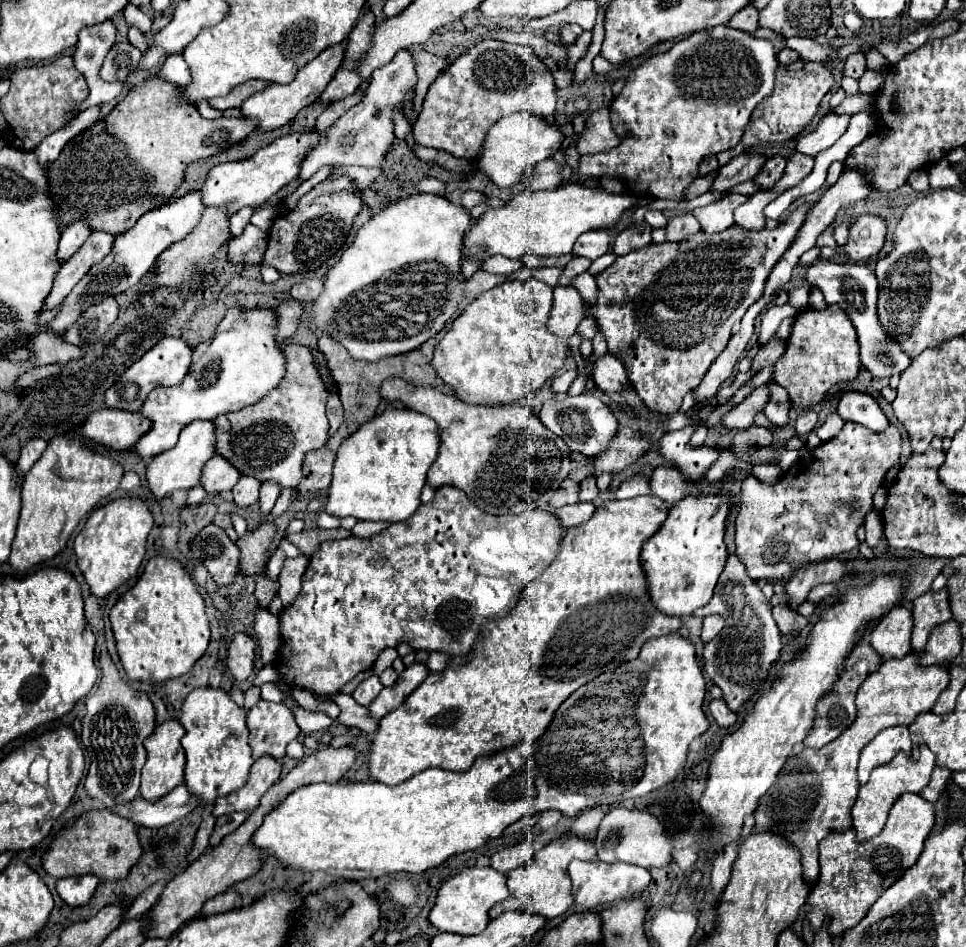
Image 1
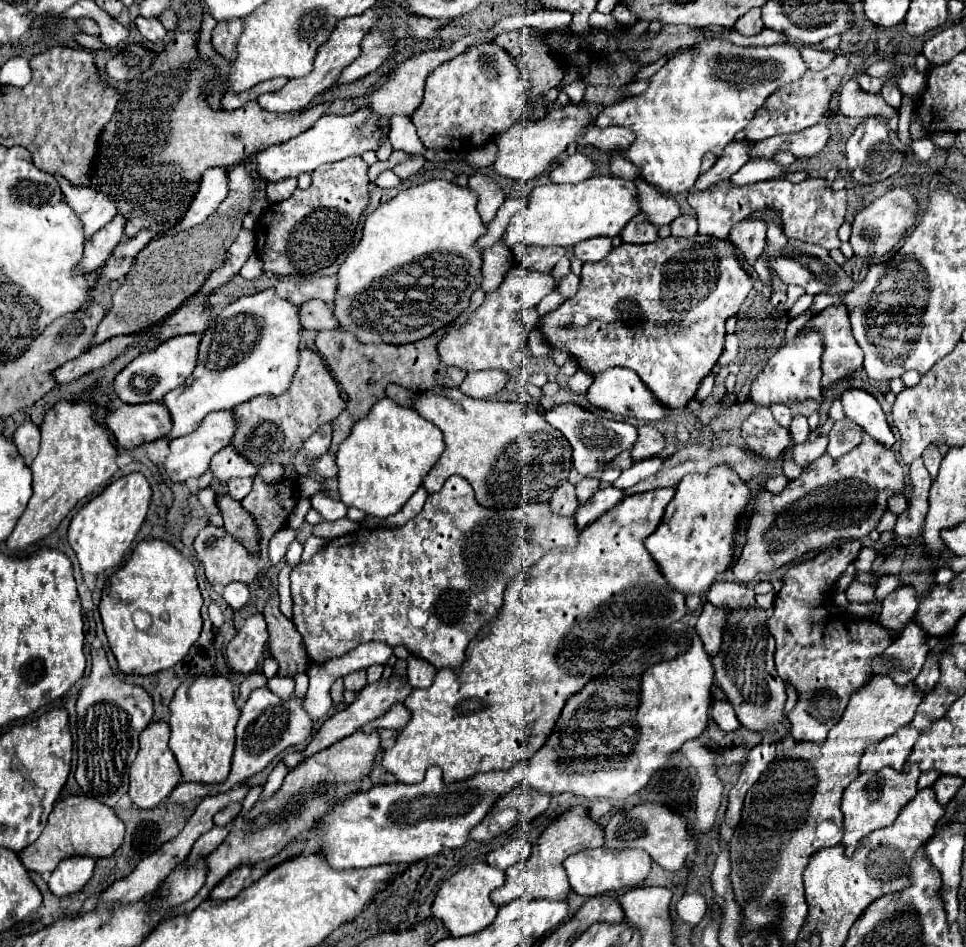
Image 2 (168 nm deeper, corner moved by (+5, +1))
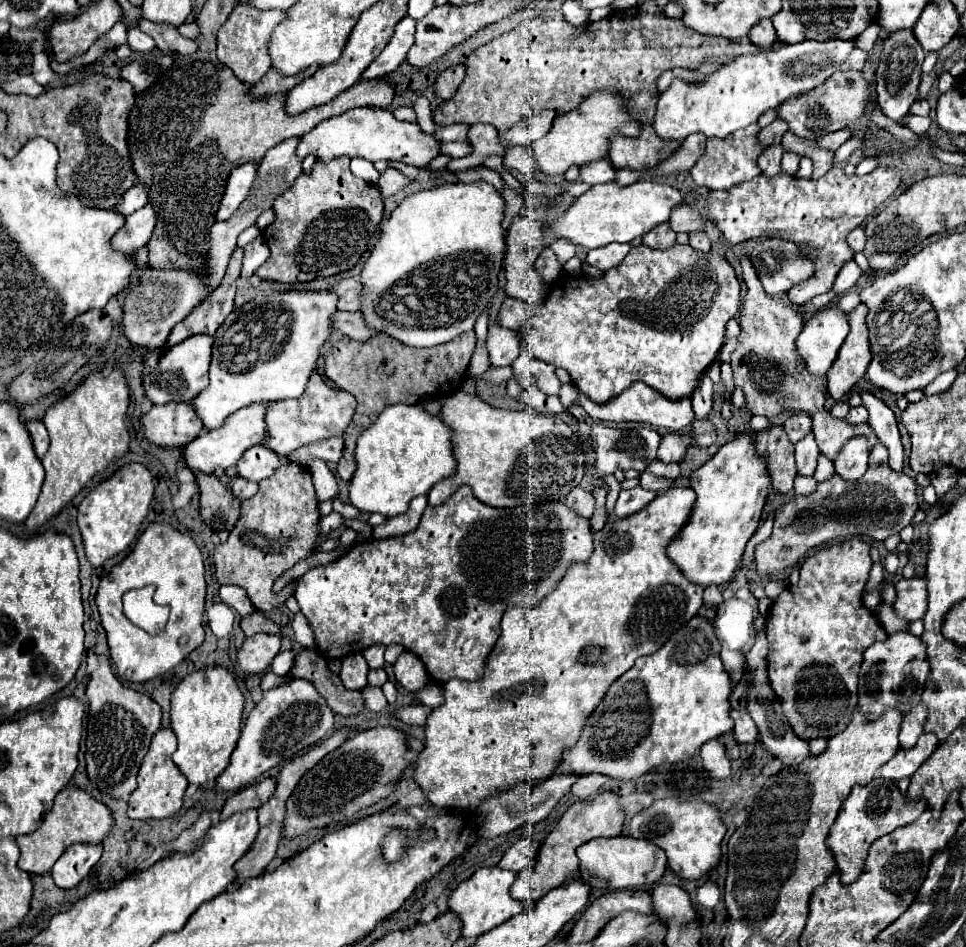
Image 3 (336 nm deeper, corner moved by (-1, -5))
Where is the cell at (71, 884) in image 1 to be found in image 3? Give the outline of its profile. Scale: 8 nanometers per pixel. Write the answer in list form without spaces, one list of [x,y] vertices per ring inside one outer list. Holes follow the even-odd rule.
[[[74,844],[52,866],[52,878],[58,888],[74,888],[88,876],[92,866],[102,856],[102,844]]]

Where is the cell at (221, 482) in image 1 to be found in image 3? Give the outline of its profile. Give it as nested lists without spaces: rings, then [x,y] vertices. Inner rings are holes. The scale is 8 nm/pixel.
[[[252,446],[250,450],[246,450],[246,454],[238,460],[238,476],[252,480],[252,482],[260,482],[264,478],[270,478],[278,464],[282,464],[284,458],[278,456],[274,450],[270,450],[268,446]]]

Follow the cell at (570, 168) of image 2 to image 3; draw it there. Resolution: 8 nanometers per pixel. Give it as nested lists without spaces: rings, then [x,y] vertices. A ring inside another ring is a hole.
[[[596,160],[596,162],[590,162],[588,166],[582,166],[580,168],[580,180],[582,182],[588,182],[588,184],[606,184],[606,182],[614,182],[616,174],[616,168],[606,160]]]

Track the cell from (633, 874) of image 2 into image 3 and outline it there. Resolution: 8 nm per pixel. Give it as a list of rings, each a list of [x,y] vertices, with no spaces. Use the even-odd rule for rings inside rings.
[[[626,834],[614,838],[594,838],[578,848],[580,874],[592,888],[626,890],[656,884],[666,872],[666,854],[662,848],[644,838],[630,838]]]

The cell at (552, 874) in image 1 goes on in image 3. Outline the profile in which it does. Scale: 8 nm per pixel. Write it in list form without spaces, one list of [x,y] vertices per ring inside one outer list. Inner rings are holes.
[[[602,792],[592,800],[576,800],[560,818],[560,822],[556,824],[556,828],[548,834],[548,838],[544,840],[540,854],[534,862],[534,866],[528,866],[526,870],[522,870],[516,878],[516,882],[512,884],[512,896],[526,902],[526,900],[540,900],[544,894],[548,894],[550,890],[558,888],[560,884],[564,884],[568,878],[574,878],[578,874],[578,856],[576,856],[576,848],[582,846],[584,842],[598,838],[598,836],[618,836],[624,830],[624,810],[618,804],[618,794],[614,792]]]

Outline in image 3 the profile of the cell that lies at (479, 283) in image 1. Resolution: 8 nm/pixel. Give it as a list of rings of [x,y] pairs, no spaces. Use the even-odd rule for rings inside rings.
[[[474,332],[458,334],[458,338],[432,346],[432,348],[412,348],[396,338],[390,338],[386,334],[380,334],[372,340],[358,342],[350,338],[342,338],[326,356],[326,376],[334,382],[338,390],[346,390],[356,398],[356,412],[352,422],[346,428],[344,434],[344,454],[338,462],[338,476],[342,480],[350,480],[356,472],[356,458],[354,458],[354,448],[356,448],[356,438],[362,434],[364,428],[368,428],[378,414],[394,402],[406,402],[414,404],[420,402],[420,398],[426,396],[440,396],[444,394],[446,386],[460,386],[468,362],[474,354],[474,342],[476,336]]]

